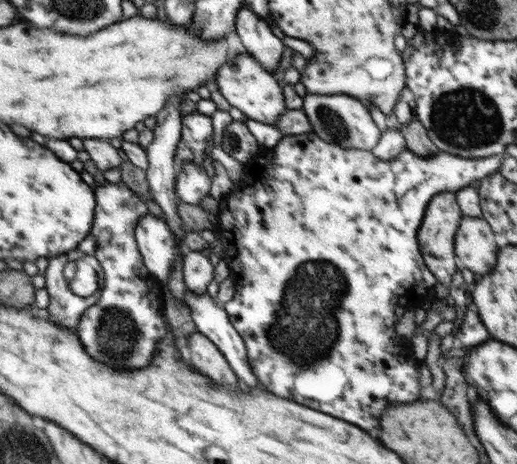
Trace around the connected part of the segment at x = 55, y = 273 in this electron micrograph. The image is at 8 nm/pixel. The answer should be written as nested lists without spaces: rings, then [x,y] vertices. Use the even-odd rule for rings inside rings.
[[[74,249],[70,253],[47,258],[43,276],[45,279],[43,288],[46,289],[49,297],[46,309],[50,319],[56,325],[66,327],[68,331],[76,334],[80,314],[98,300],[100,290],[102,290],[104,284],[104,273],[98,260],[93,255],[86,255]],[[76,259],[82,259],[88,263],[96,271],[98,277],[98,289],[88,297],[74,295],[68,288],[68,282],[62,276],[63,265],[66,265],[68,261],[76,261]]]

